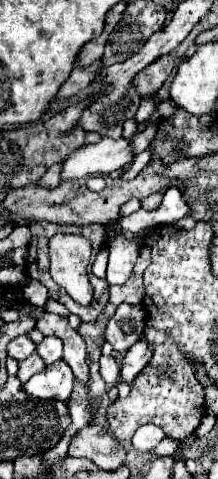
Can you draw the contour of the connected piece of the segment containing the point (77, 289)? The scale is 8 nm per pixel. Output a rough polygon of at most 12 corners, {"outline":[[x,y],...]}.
{"outline":[[59,232],[49,240],[51,278],[91,304],[91,242]]}

